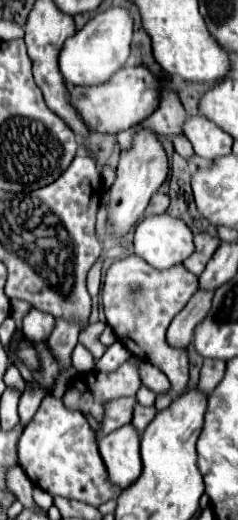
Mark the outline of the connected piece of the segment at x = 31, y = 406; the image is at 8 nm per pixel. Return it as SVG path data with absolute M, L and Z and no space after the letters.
M26 385L26 391L24 391L24 395L20 397L20 407L18 407L18 409L20 409L20 423L22 423L22 425L26 425L26 423L32 421L38 405L40 405L40 401L42 401L42 397L44 397L42 387L38 387L36 391L32 391L30 385Z

